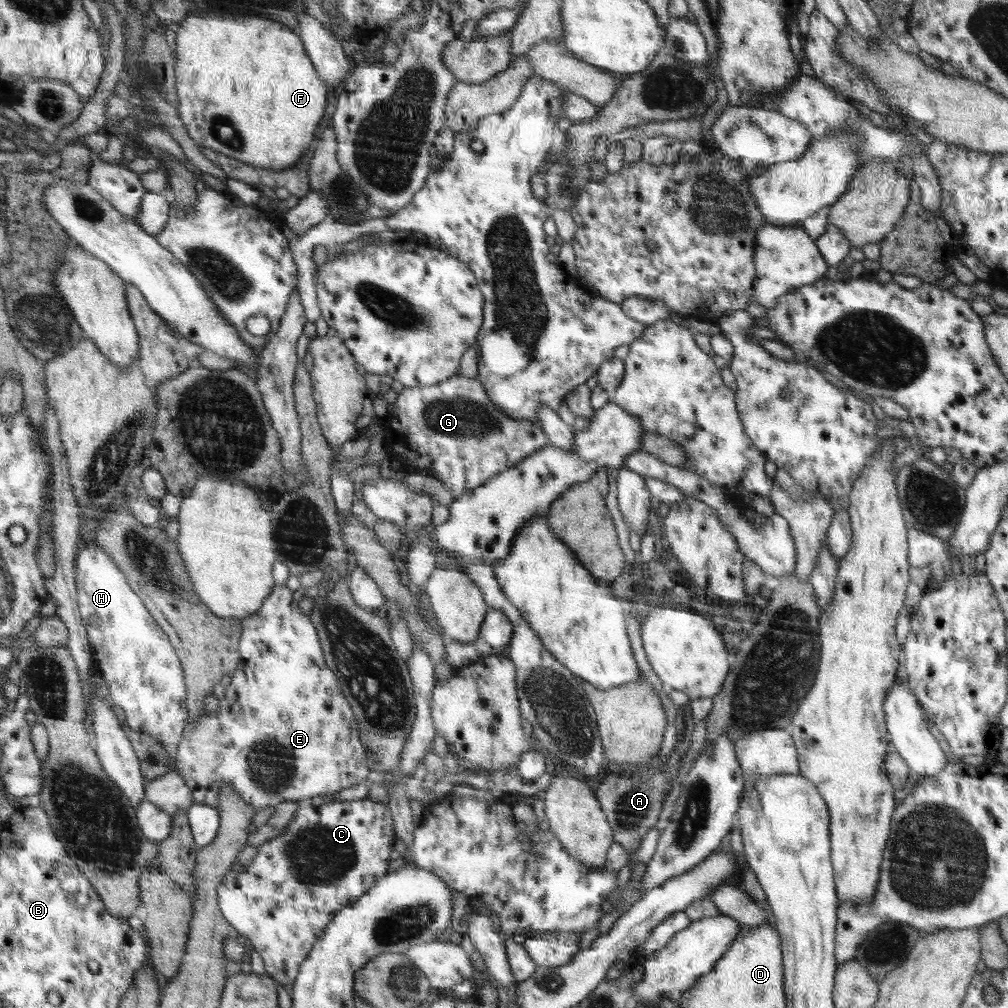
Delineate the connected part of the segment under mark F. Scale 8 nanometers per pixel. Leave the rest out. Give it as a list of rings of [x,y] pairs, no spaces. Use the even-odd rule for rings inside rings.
[[[194,11],[190,13],[184,21],[180,22],[176,37],[176,63],[175,65],[175,87],[179,106],[177,112],[180,120],[185,124],[188,134],[198,145],[217,150],[220,154],[225,154],[230,158],[238,159],[249,165],[254,165],[262,169],[288,169],[298,162],[298,158],[308,150],[308,144],[314,140],[314,130],[318,122],[324,116],[324,106],[326,106],[326,85],[322,78],[318,78],[316,67],[310,60],[308,52],[305,50],[304,40],[290,27],[279,22],[261,16],[220,16],[204,11]]]

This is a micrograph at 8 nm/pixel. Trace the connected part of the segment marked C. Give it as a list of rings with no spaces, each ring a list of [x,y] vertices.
[[[364,798],[332,801],[319,806],[303,803],[280,834],[257,847],[256,857],[242,872],[228,872],[217,887],[222,915],[246,937],[262,958],[265,970],[280,984],[289,987],[296,980],[305,958],[312,952],[336,915],[354,905],[369,889],[386,877],[394,844],[391,810],[385,803]]]

